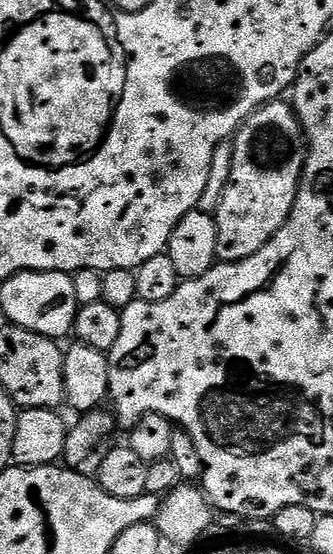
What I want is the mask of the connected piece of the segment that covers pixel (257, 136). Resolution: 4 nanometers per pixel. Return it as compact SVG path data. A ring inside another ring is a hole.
M277 100L261 106L244 121L244 125L236 131L230 147L232 167L229 182L214 213L218 232L216 257L220 262L241 262L254 256L254 252L262 249L279 232L282 224L286 224L294 208L300 178L304 175L304 163L308 160L308 143L295 109L287 101Z

